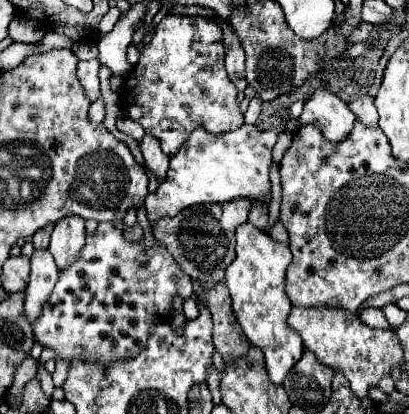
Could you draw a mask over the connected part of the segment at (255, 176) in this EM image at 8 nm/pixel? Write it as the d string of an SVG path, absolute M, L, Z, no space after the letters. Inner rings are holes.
M243 124L223 136L209 134L203 128L193 130L185 146L181 146L181 150L171 156L165 182L161 182L157 192L149 194L145 200L149 222L155 224L163 216L177 216L183 208L193 204L231 202L237 198L249 198L251 202L267 204L271 196L269 170L275 164L271 150L277 142L279 132L283 130L285 124L267 130L257 130L257 126Z

